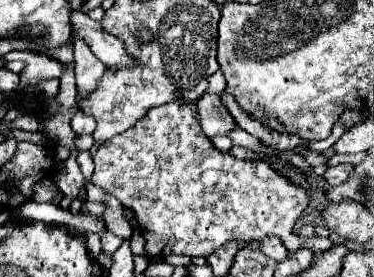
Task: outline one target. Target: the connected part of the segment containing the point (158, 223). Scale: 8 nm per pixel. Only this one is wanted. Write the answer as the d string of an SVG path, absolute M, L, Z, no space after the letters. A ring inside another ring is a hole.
M175 100L147 110L147 116L143 116L131 130L101 144L95 154L95 172L91 180L133 210L139 232L145 238L145 254L151 258L171 254L207 258L227 242L263 240L267 236L277 236L287 250L309 248L313 252L325 252L335 245L319 234L301 238L293 232L293 226L309 204L307 190L291 184L285 176L279 176L267 160L237 160L235 156L217 150L211 138L201 130L197 102Z

